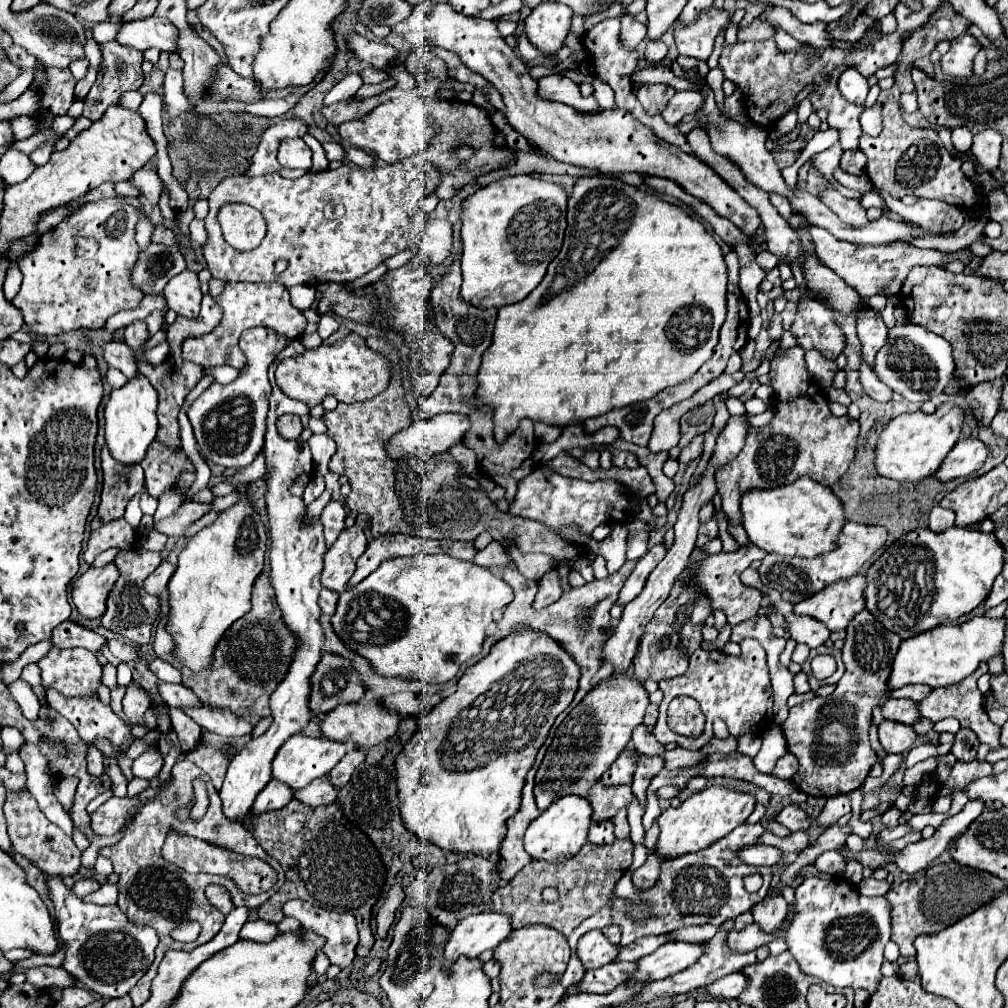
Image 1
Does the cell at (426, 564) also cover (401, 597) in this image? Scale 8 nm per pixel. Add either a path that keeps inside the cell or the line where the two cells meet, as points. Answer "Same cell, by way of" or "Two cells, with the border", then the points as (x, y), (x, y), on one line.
Same cell, by way of (410, 580)

